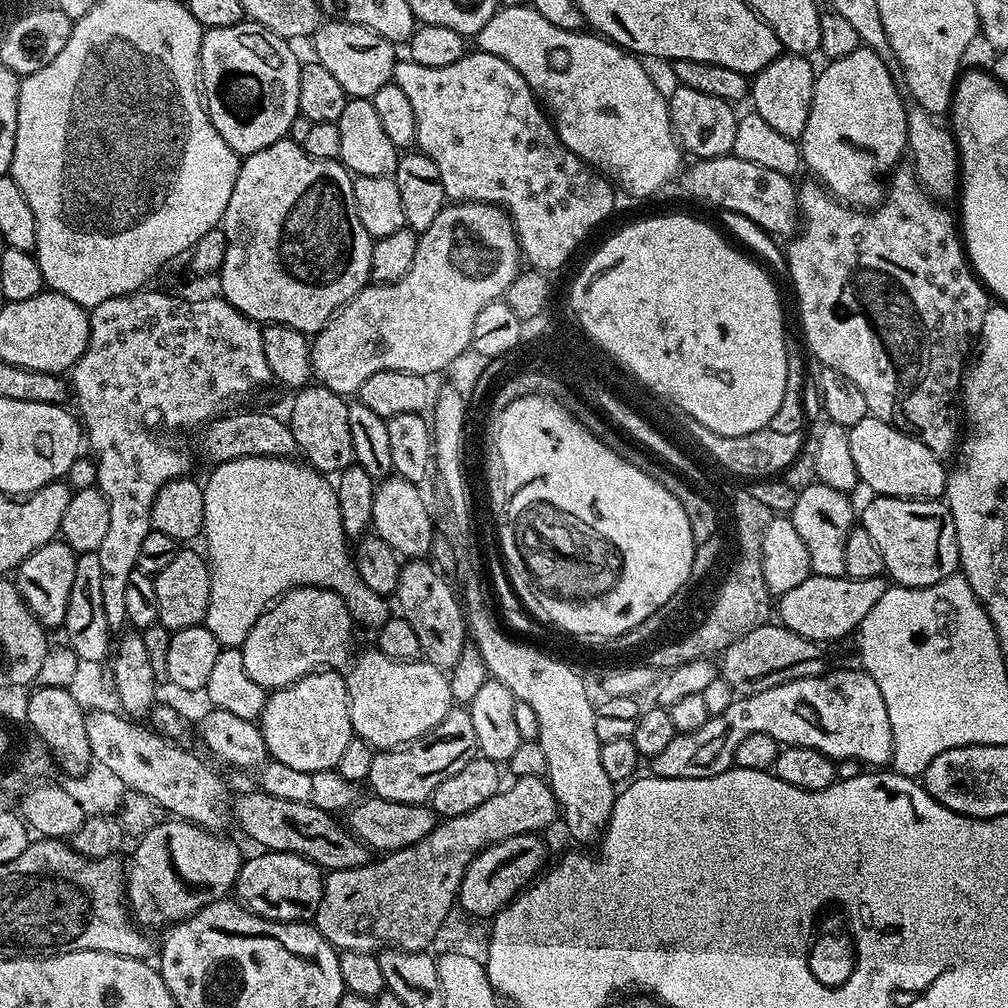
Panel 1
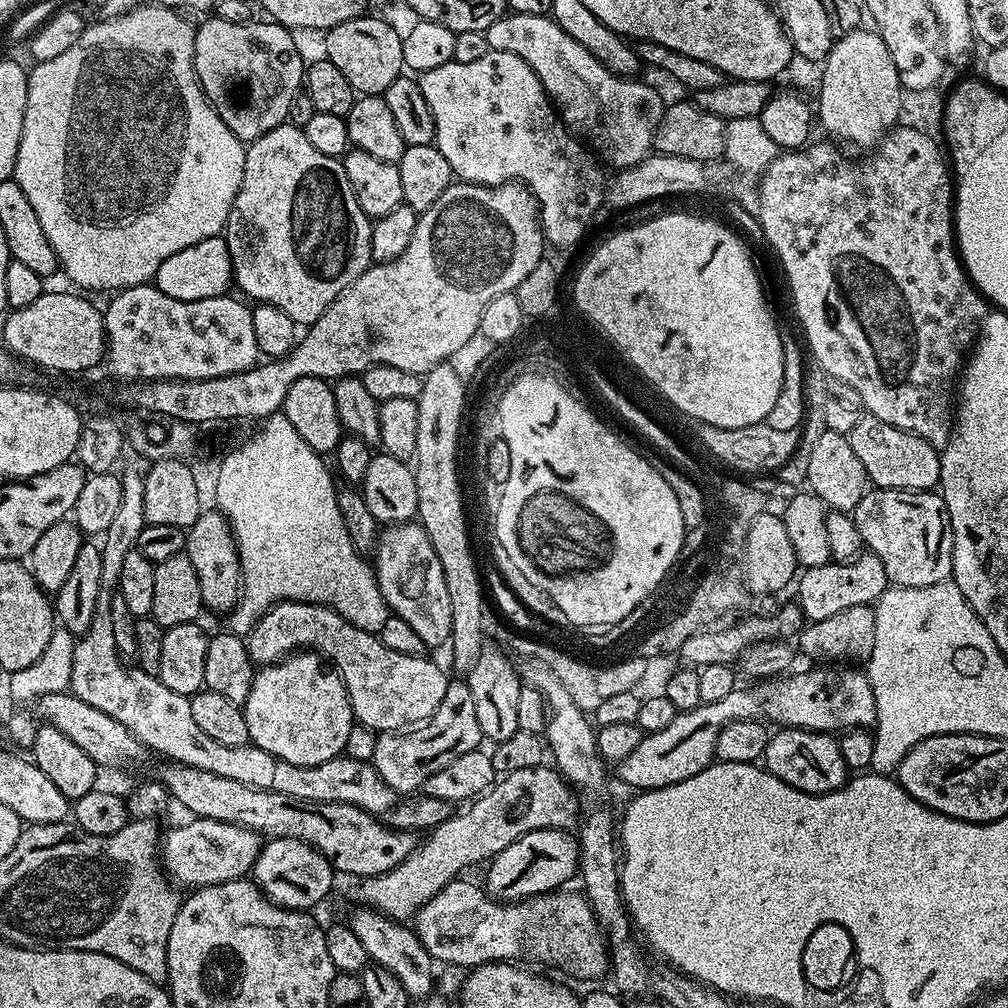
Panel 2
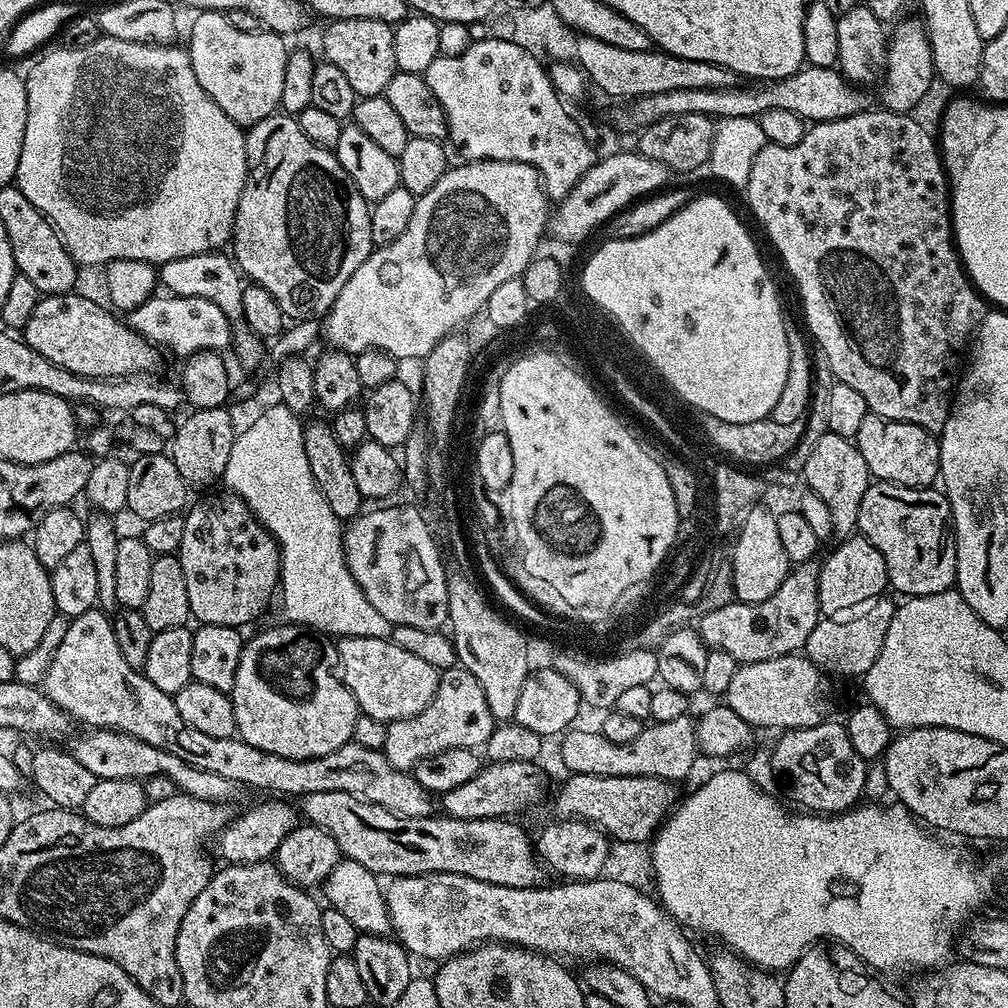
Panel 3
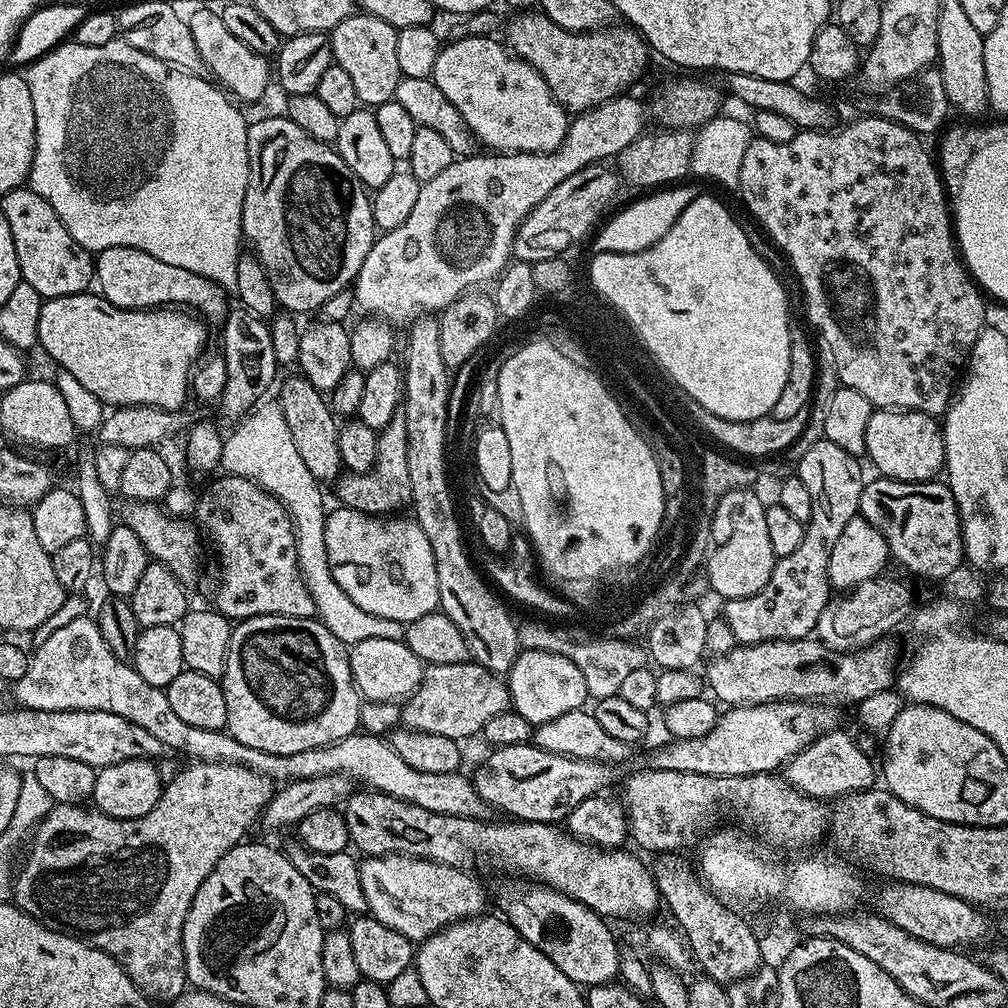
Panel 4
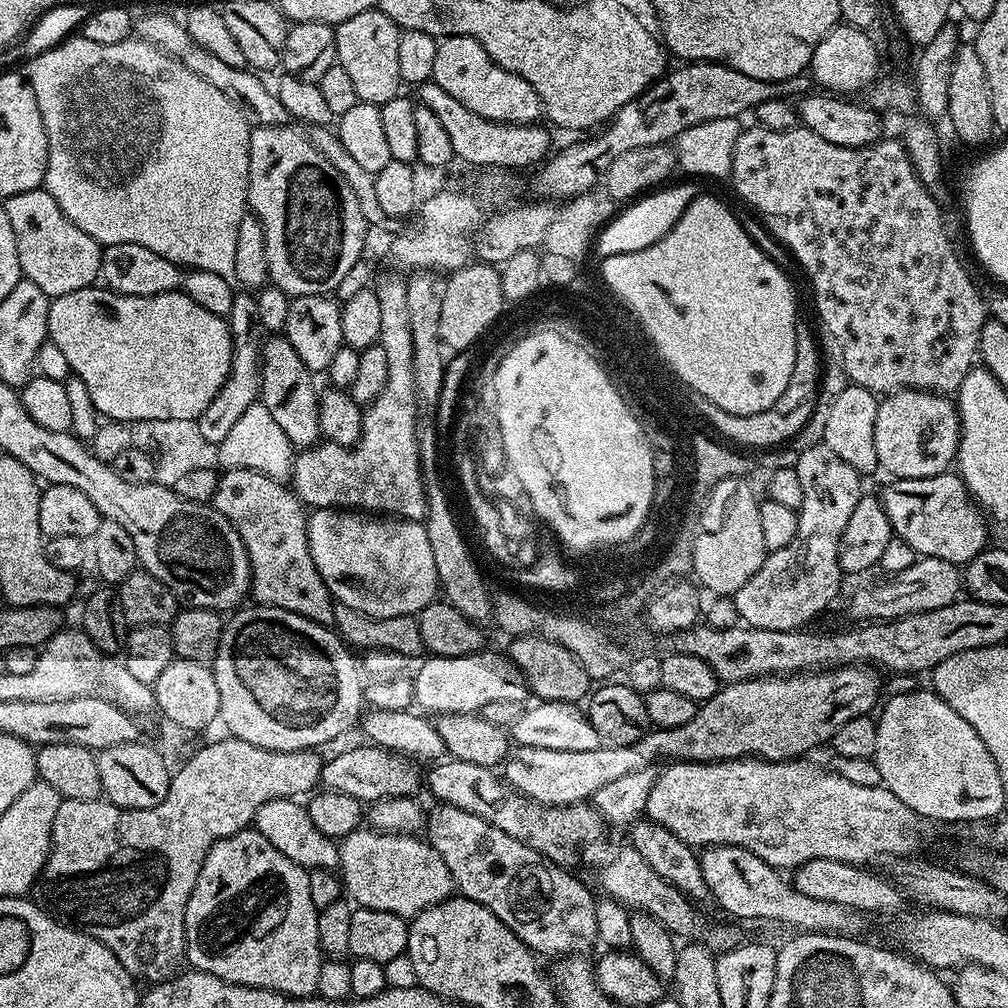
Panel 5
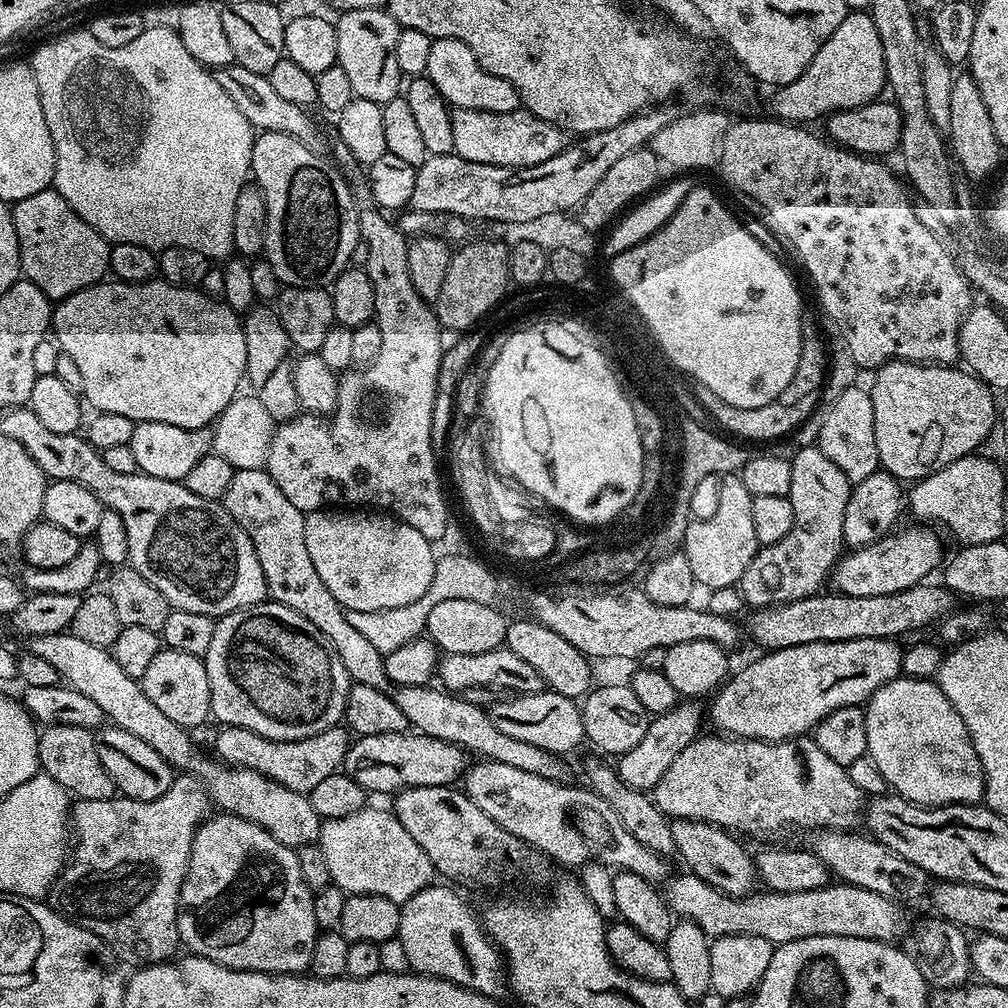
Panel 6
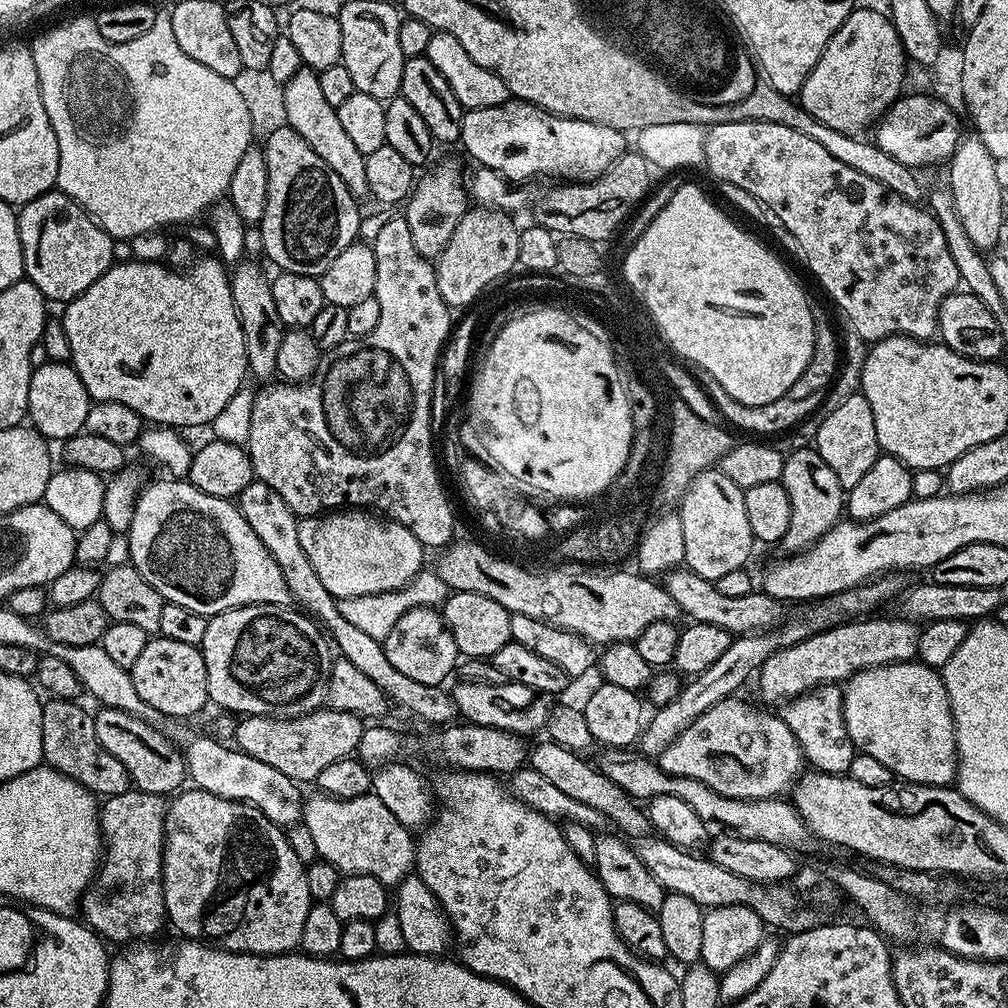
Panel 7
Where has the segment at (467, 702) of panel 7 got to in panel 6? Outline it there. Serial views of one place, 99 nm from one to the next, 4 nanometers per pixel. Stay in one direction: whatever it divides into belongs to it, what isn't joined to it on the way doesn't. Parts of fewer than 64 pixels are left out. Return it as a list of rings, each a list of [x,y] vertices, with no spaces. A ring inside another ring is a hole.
[[[545,690],[512,694],[504,699],[508,700],[498,701],[493,708],[487,709],[487,713],[494,726],[498,726],[502,734],[510,734],[510,738],[522,738],[522,742],[534,742],[534,746],[542,746],[547,752],[557,754],[574,751],[579,746],[580,740],[582,744],[585,739],[581,705],[573,697]]]

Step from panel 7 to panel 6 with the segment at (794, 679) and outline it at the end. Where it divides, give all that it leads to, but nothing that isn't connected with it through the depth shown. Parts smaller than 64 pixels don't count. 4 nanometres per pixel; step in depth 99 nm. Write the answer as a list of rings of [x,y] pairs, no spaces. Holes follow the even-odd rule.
[[[850,638],[849,640],[838,640],[828,642],[806,642],[800,646],[790,646],[789,648],[774,648],[765,651],[764,656],[760,656],[753,662],[749,668],[744,668],[740,673],[729,675],[722,684],[719,685],[718,691],[711,697],[712,700],[712,724],[713,729],[719,730],[721,733],[727,734],[732,738],[747,738],[750,740],[792,740],[793,738],[803,737],[805,734],[811,733],[815,729],[816,723],[822,718],[826,718],[834,710],[838,710],[842,706],[860,706],[867,701],[874,690],[878,690],[886,682],[895,680],[901,675],[903,666],[903,658],[905,649],[896,645],[899,644],[895,639],[884,638]]]

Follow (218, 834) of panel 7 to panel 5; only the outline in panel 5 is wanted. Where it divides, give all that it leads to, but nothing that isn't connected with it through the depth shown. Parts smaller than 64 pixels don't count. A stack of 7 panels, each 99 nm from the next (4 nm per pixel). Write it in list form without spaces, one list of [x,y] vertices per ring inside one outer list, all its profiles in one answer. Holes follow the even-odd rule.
[[[245,830],[234,834],[230,838],[222,838],[214,842],[214,846],[206,854],[202,862],[202,870],[198,874],[198,882],[194,882],[194,890],[190,894],[190,902],[186,902],[186,918],[184,919],[184,929],[186,930],[186,960],[195,971],[214,974],[214,978],[222,978],[231,984],[241,984],[247,988],[265,988],[271,992],[280,992],[283,996],[294,996],[297,998],[307,998],[317,995],[318,974],[322,963],[322,953],[318,942],[318,918],[320,913],[310,902],[310,878],[309,869],[298,866],[282,854],[262,834],[255,830]]]

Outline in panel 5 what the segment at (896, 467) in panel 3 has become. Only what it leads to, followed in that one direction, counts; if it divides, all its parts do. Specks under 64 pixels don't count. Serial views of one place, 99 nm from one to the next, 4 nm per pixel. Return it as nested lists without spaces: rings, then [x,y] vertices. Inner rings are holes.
[[[905,388],[899,392],[885,395],[878,403],[878,414],[874,418],[874,450],[878,450],[878,462],[883,471],[889,472],[889,477],[902,480],[917,480],[918,478],[930,478],[939,472],[949,471],[950,465],[956,459],[956,448],[960,444],[960,414],[951,399],[947,395],[938,392],[919,392],[916,388]]]

